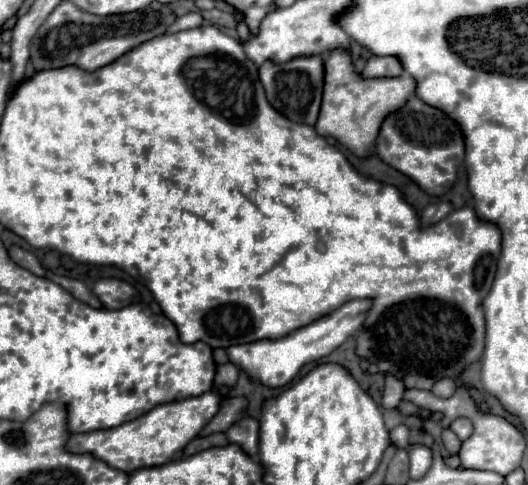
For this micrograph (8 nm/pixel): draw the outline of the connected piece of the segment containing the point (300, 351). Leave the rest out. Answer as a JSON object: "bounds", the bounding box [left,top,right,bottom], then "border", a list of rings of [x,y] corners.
{"bounds":[228,298,372,386],"border":[[[360,298],[360,300],[348,300],[344,302],[340,308],[336,308],[334,312],[314,320],[312,324],[288,334],[282,340],[258,340],[258,342],[250,342],[250,344],[234,344],[228,346],[228,356],[234,364],[238,364],[240,368],[244,368],[252,380],[260,380],[266,386],[284,386],[288,384],[298,370],[308,364],[308,362],[316,362],[324,356],[328,356],[332,350],[336,350],[348,336],[352,336],[366,320],[366,314],[372,306],[370,298]]]}

